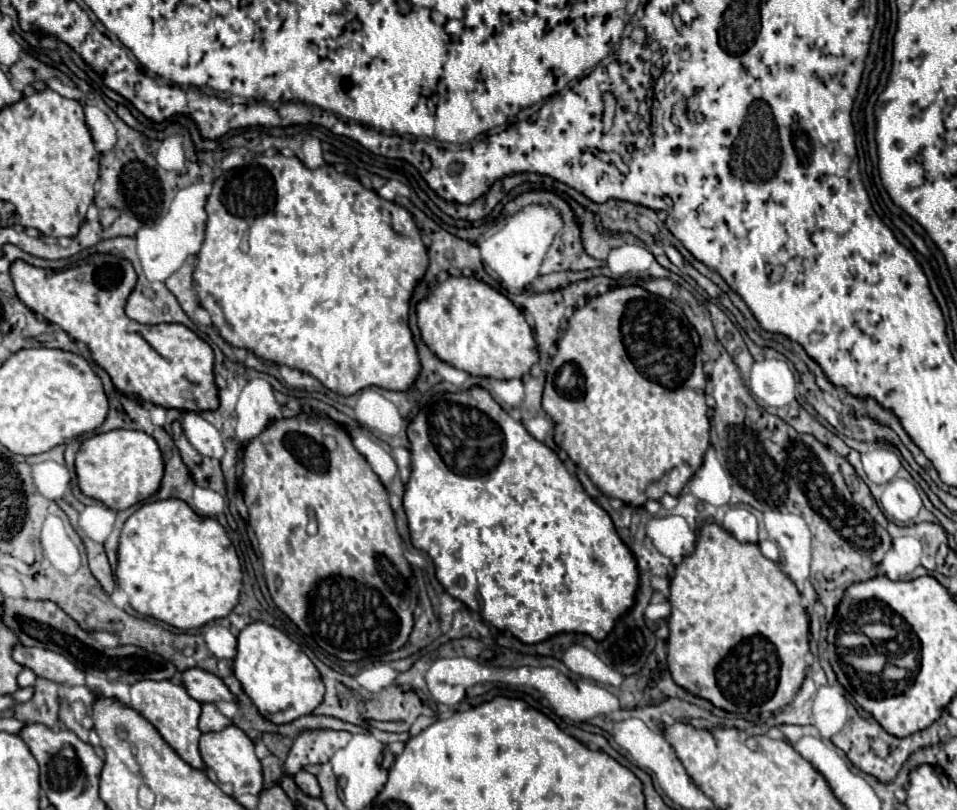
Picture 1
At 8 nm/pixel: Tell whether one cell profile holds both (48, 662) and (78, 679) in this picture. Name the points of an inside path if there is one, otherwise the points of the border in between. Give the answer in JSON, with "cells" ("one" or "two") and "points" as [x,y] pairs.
{"cells":"one","points":[[64,667]]}

